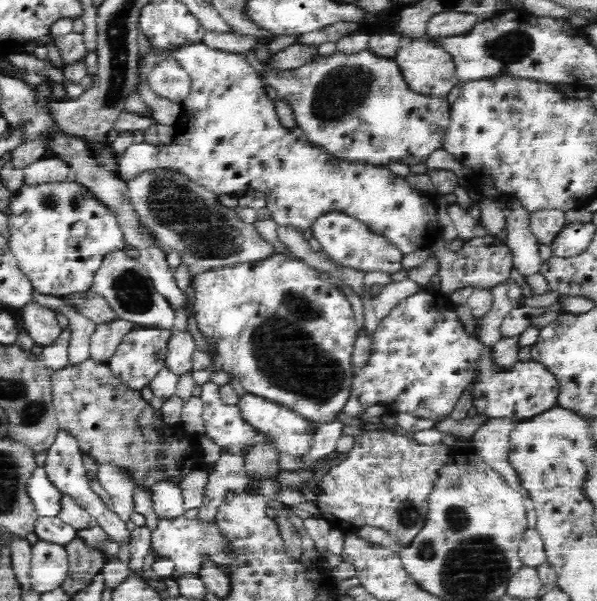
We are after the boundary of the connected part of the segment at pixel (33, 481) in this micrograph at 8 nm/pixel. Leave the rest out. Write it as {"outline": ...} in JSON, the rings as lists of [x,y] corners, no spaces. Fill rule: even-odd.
{"outline":[[[37,467],[27,483],[27,494],[34,506],[35,514],[56,517],[60,509],[61,493],[49,482],[43,467]]]}

